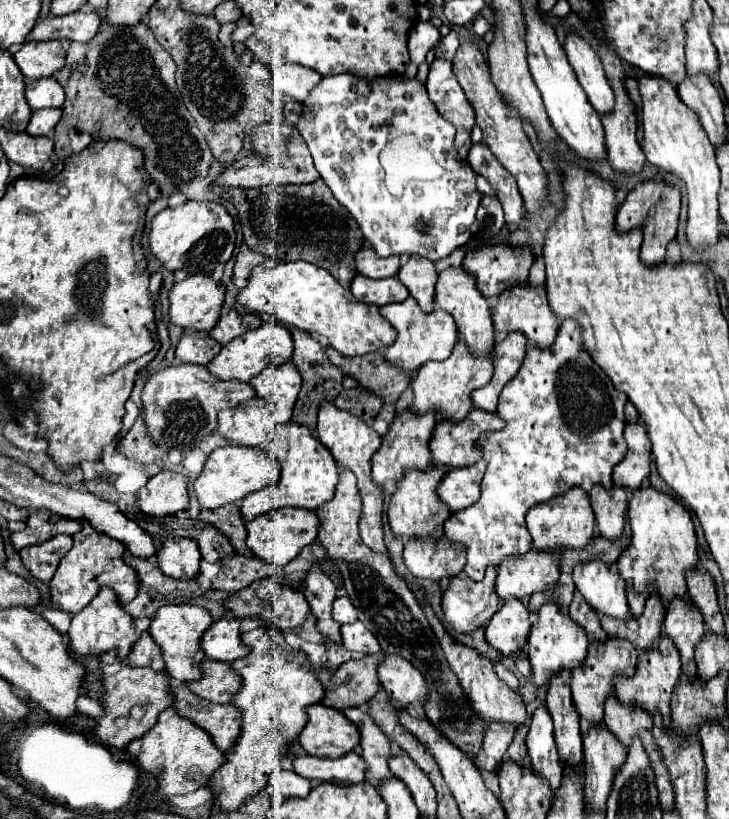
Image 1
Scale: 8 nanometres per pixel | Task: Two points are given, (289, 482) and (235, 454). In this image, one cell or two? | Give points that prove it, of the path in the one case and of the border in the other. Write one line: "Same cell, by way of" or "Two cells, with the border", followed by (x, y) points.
Two cells, with the border (240, 503), (246, 495), (258, 492), (260, 489), (273, 485), (276, 481), (280, 480), (279, 463), (272, 456), (269, 456), (264, 449)

